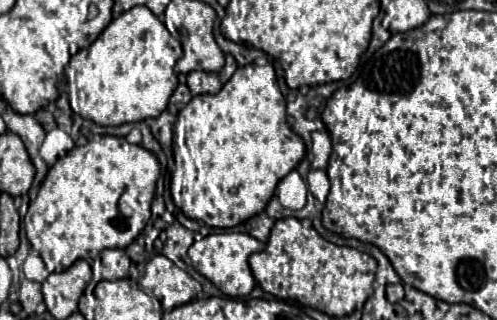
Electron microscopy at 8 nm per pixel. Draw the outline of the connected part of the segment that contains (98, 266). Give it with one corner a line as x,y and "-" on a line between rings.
121,248
103,250
99,258
95,258
91,264
91,292
96,284
102,280
121,280
121,278
127,278
129,266
131,266
131,260
125,254
125,250
121,250

